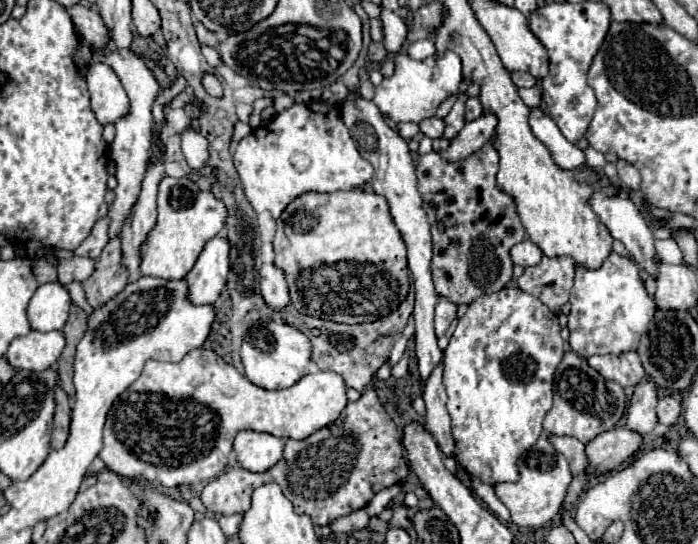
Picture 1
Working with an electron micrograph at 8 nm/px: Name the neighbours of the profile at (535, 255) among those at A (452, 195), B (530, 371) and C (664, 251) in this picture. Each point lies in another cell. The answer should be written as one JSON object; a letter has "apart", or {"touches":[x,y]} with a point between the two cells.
{"A":{"touches":[512,247]},"B":"apart","C":"apart"}

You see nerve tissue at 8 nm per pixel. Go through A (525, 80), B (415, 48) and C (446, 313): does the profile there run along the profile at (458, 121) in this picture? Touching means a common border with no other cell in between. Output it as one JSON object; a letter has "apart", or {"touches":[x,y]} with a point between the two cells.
{"A":"apart","B":"apart","C":"apart"}

